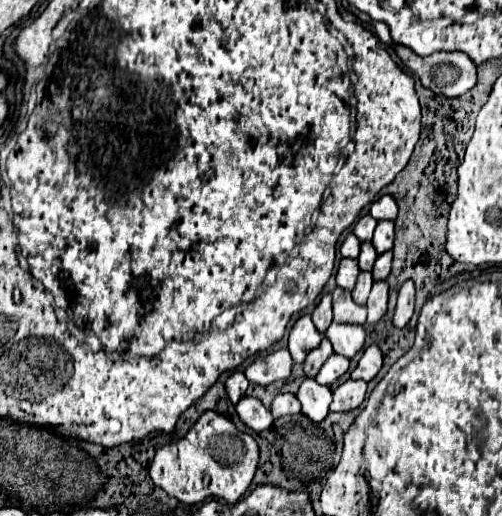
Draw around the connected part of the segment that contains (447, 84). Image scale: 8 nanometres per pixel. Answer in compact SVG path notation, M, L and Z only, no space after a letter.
M436 51L428 57L422 57L422 67L416 75L422 85L444 97L460 97L476 85L476 63L466 53L454 51Z

